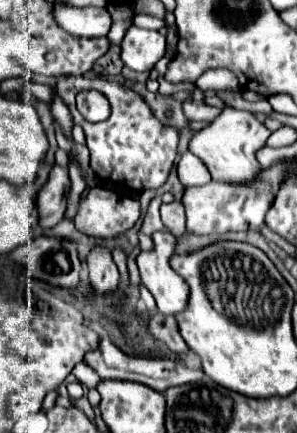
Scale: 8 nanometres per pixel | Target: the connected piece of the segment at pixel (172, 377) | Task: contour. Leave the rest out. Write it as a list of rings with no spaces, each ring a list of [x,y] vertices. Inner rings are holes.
[[[102,331],[100,333],[100,341],[98,347],[94,351],[86,351],[84,355],[84,363],[90,365],[102,379],[126,379],[126,381],[136,381],[142,383],[158,393],[164,393],[168,387],[174,385],[184,385],[184,383],[192,383],[192,381],[200,381],[202,379],[202,371],[198,369],[188,369],[180,363],[174,363],[170,359],[140,359],[140,357],[128,357],[124,355],[110,339],[108,335]]]

